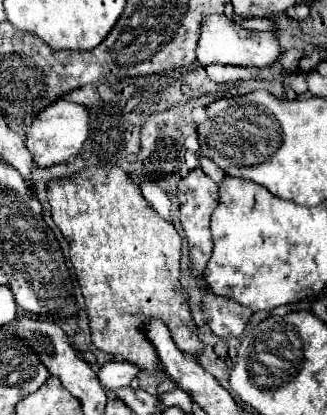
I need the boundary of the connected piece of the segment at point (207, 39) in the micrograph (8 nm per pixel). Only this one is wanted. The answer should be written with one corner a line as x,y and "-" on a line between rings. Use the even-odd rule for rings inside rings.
207,17
203,21
203,33
199,39
197,47
197,61
205,67
211,63
221,63
221,65
239,65
239,67
271,67
281,55
279,49
279,39
271,31
249,31
237,23
233,23
229,17

